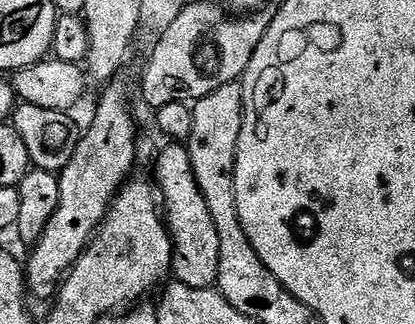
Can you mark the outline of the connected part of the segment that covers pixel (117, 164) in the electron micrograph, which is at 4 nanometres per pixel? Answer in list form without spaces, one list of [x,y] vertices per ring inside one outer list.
[[[120,79],[113,80],[105,89],[108,90],[101,95],[88,130],[85,133],[83,130],[77,140],[74,159],[58,175],[58,211],[54,211],[50,223],[46,223],[46,231],[42,231],[36,244],[31,246],[29,253],[32,254],[26,257],[24,278],[33,298],[52,299],[59,293],[68,272],[95,237],[116,194],[129,180],[128,172],[136,161],[136,121],[128,106],[128,89]]]

